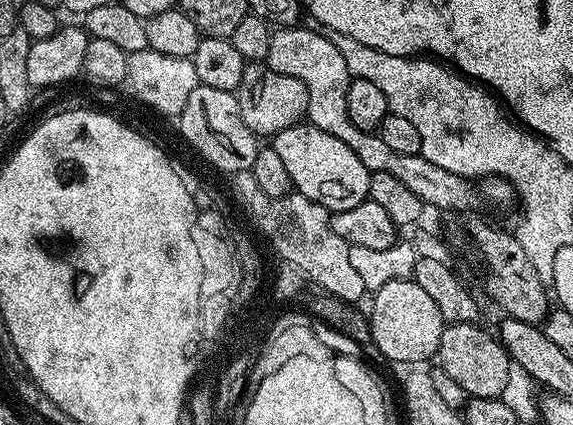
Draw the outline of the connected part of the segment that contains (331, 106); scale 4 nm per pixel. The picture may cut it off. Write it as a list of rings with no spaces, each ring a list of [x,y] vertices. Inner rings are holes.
[[[281,28],[273,34],[269,45],[267,64],[275,72],[283,72],[283,76],[295,76],[295,80],[303,80],[303,88],[307,88],[309,97],[308,121],[318,126],[323,132],[331,132],[335,140],[343,140],[370,172],[378,174],[387,172],[395,176],[395,180],[403,180],[415,196],[426,206],[436,206],[438,211],[465,210],[473,202],[473,190],[470,179],[453,175],[443,168],[435,168],[420,154],[400,154],[387,144],[376,133],[355,128],[347,116],[347,88],[351,75],[339,48],[327,40],[324,33],[302,28]]]

